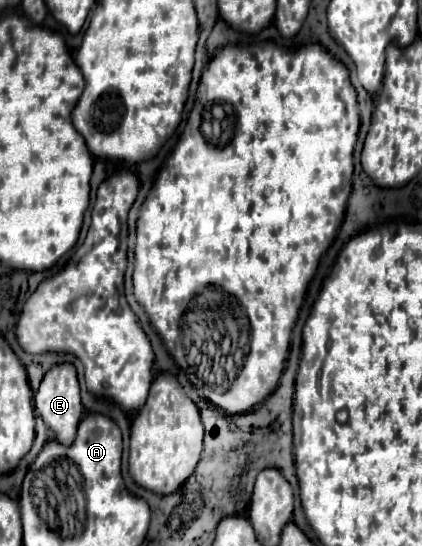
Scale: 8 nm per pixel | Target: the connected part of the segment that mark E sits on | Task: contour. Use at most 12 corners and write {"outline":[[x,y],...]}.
{"outline":[[76,370],[46,372],[38,416],[64,446],[74,444],[84,408]]}

